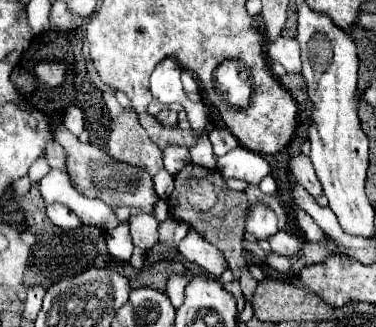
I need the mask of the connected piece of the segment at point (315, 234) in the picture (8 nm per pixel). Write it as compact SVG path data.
M296 209L296 211L294 211L294 217L296 217L300 229L304 231L306 239L310 239L310 241L320 241L320 239L324 237L324 231L312 221L310 215L306 215L302 209Z

